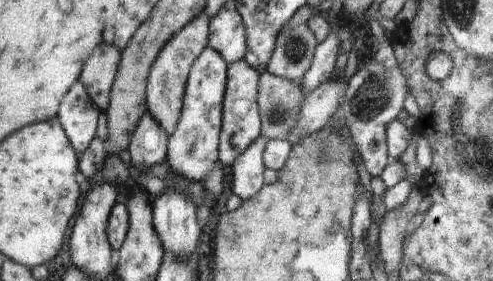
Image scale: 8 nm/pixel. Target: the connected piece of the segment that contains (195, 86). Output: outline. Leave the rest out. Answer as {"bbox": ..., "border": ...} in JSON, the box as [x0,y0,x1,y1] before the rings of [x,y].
{"bbox":[167,48,229,182],"border":[[[213,48],[207,49],[203,57],[190,69],[191,81],[186,81],[187,101],[182,103],[183,121],[179,129],[174,129],[168,139],[167,163],[171,169],[192,182],[201,182],[213,164],[217,161],[217,141],[221,131],[221,113],[223,113],[223,93],[229,79],[229,65],[222,54]]]}

